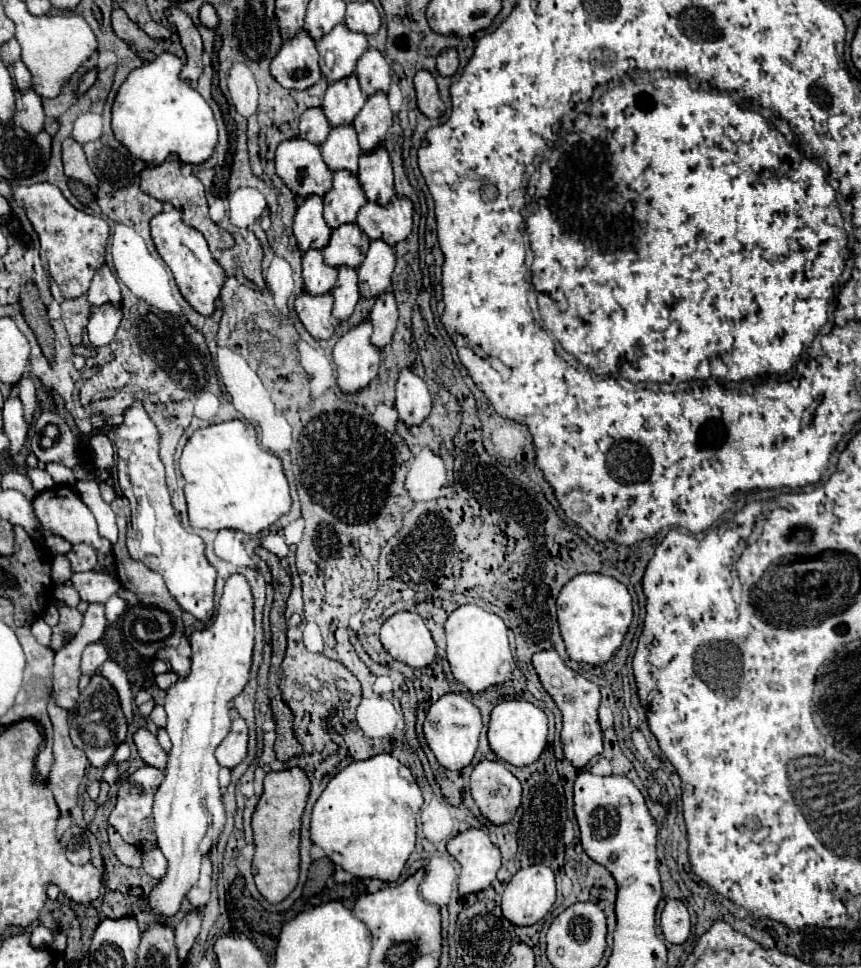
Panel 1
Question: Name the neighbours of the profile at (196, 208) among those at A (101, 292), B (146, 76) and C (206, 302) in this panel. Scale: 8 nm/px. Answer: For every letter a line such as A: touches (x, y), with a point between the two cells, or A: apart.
A: apart
B: touches (166, 158)
C: touches (194, 229)

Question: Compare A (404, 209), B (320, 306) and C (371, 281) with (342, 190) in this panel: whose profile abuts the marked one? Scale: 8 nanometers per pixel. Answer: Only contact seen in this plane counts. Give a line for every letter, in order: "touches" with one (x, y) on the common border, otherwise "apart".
A: touches (359, 209)
B: apart
C: apart

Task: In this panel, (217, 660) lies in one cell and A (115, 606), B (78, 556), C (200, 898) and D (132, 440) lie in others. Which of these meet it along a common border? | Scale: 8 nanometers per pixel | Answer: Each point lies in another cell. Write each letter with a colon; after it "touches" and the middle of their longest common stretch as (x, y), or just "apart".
A: apart
B: apart
C: touches (199, 873)
D: touches (213, 614)

